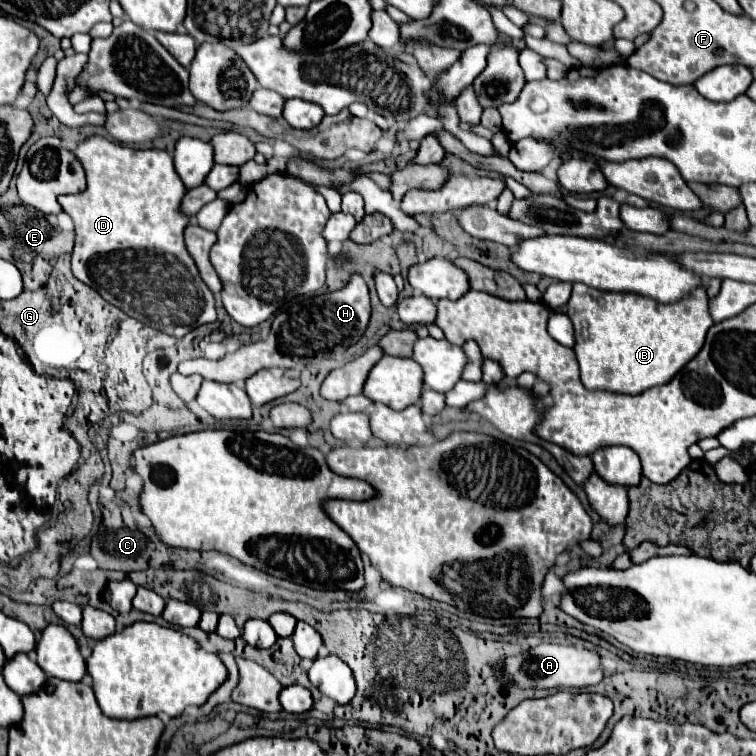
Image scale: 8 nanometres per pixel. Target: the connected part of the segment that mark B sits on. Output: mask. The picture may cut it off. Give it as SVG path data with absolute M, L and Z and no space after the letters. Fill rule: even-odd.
M573 283L573 293L565 309L575 325L577 339L573 351L579 361L583 387L589 391L639 395L655 385L669 383L703 347L705 333L713 325L705 307L705 291L697 291L689 303L661 307L661 303L641 299L639 295L593 291L593 287ZM597 299L603 299L605 307L599 307ZM581 321L587 323L585 339L581 339Z

